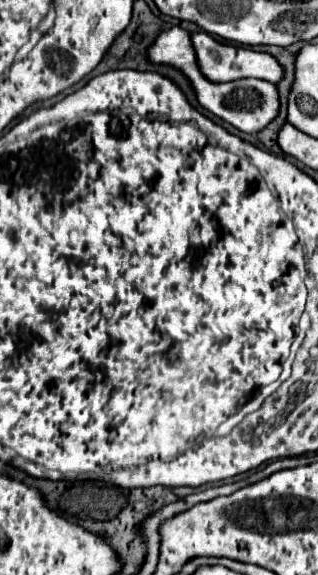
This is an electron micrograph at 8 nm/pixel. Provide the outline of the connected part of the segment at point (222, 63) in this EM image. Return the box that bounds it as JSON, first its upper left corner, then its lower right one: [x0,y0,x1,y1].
[190,32,282,84]

